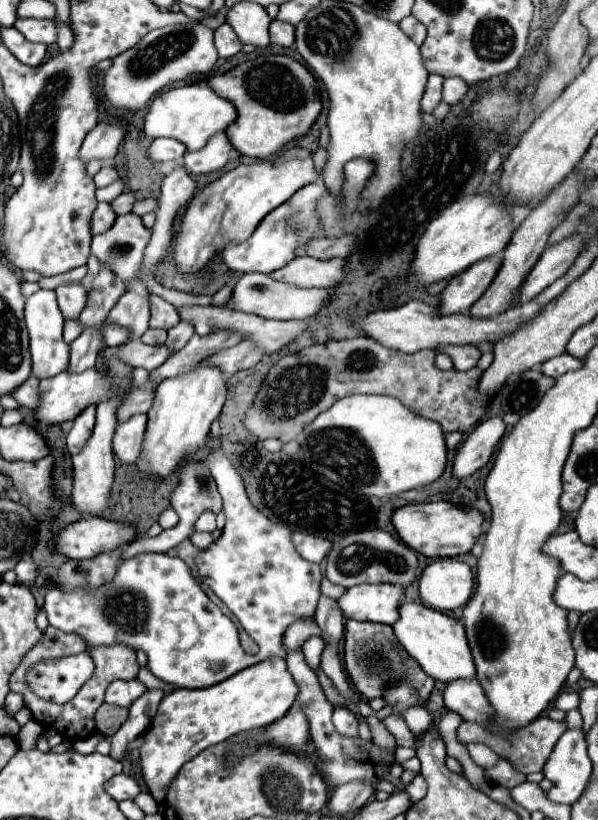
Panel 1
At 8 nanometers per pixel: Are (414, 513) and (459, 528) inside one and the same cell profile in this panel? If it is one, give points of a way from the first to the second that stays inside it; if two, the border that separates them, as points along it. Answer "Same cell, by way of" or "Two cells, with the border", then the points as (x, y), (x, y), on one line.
Same cell, by way of (434, 526)

